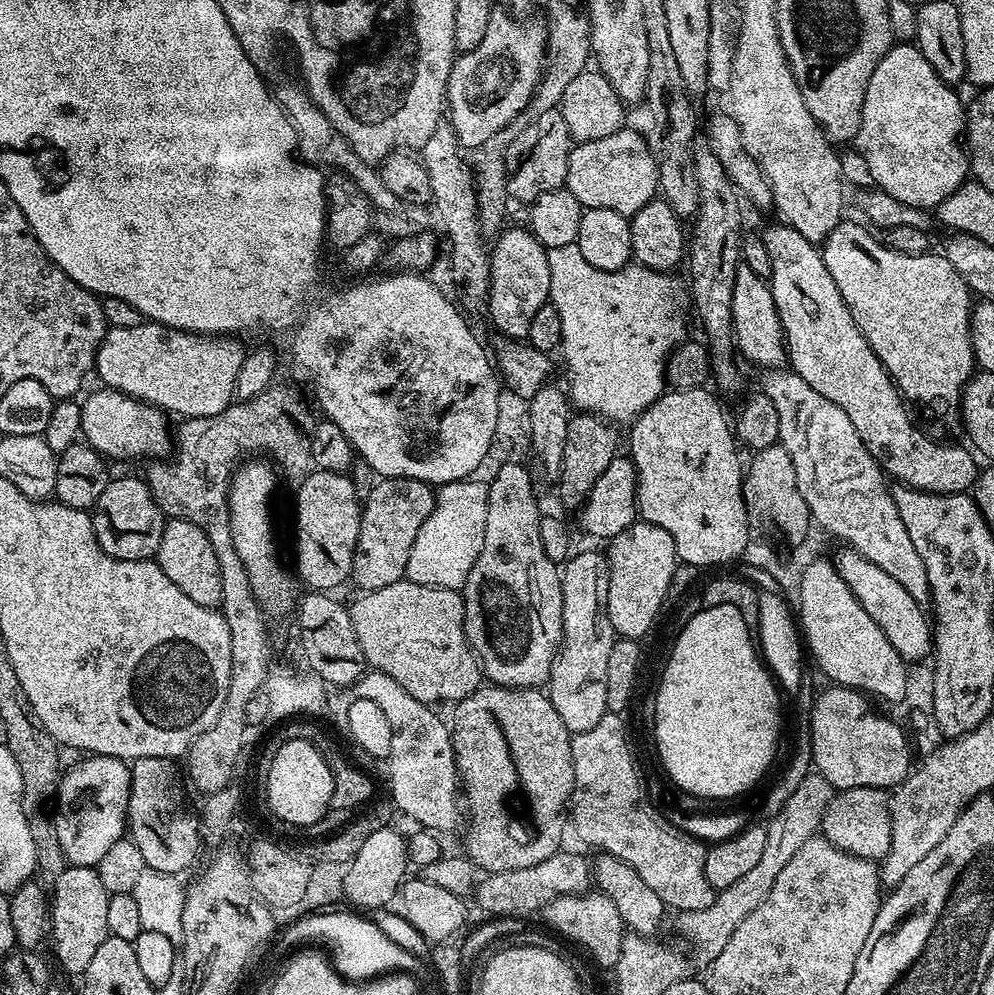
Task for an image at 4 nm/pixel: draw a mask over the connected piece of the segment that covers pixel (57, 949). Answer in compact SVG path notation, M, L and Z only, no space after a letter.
M68 866L58 878L56 888L50 893L50 944L60 968L69 977L82 976L90 958L108 936L106 926L106 902L109 898L102 878L95 868L74 868Z

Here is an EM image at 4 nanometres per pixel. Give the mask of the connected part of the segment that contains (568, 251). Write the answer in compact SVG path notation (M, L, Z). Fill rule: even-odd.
M576 243L570 246L549 248L548 261L550 262L550 294L548 299L558 310L558 318L562 318L562 342L560 343L559 351L564 352L564 364L568 367L568 384L566 383L566 388L570 393L571 403L575 407L577 404L580 407L577 409L581 413L595 414L609 422L615 422L617 425L624 423L627 425L629 422L635 421L660 396L664 395L666 391L665 363L673 349L686 336L684 335L684 320L682 317L676 316L680 312L680 300L676 297L676 284L671 280L673 277L666 272L655 272L649 268L643 268L641 264L635 262L629 262L622 270L614 270L613 272L598 270L594 266L590 266L590 262L586 262L586 258L582 258L582 250L578 250Z

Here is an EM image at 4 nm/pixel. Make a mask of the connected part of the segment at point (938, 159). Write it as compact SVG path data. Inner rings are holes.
M912 42L893 43L870 76L870 86L862 102L858 150L866 158L866 166L870 166L870 174L874 174L876 187L890 194L890 198L898 198L906 206L935 210L969 179L970 161L962 143L966 132L966 104L956 92L959 91L953 85L934 74L934 66L922 58L920 49Z

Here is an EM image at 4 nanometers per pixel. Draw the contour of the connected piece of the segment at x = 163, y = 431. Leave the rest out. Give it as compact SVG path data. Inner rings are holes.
M101 387L88 401L83 401L80 413L83 439L94 451L112 460L136 460L139 456L164 458L170 452L169 417L153 404L143 404L133 396Z

